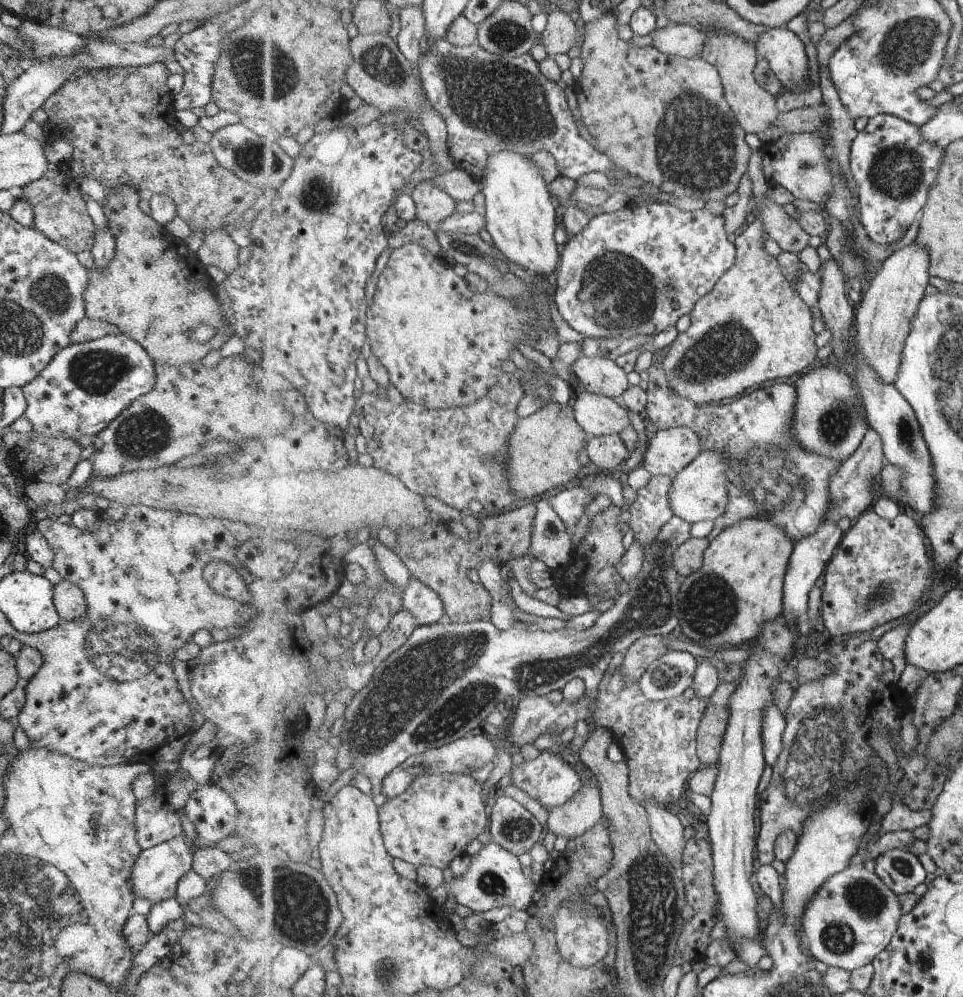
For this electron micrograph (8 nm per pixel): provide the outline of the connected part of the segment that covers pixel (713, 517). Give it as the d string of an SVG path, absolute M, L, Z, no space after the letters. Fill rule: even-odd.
M702 452L698 457L673 476L670 504L675 516L693 525L702 521L715 522L726 514L730 505L729 476L733 471L733 462L721 452Z

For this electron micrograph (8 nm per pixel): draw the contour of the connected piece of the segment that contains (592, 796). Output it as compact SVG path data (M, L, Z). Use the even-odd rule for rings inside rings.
M584 784L570 803L550 810L546 830L553 832L555 836L572 840L592 829L603 811L601 794L597 787Z

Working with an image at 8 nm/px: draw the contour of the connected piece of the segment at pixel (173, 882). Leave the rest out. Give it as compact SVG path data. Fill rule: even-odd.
M182 833L152 848L141 850L131 868L130 879L128 880L131 882L133 895L149 900L152 905L174 897L179 878L192 869L195 847L191 843L191 839L186 838Z

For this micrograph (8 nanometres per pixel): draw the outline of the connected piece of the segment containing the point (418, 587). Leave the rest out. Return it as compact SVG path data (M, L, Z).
M414 576L409 588L403 594L402 610L407 610L407 613L410 613L412 618L419 622L419 625L437 623L446 615L439 594Z

